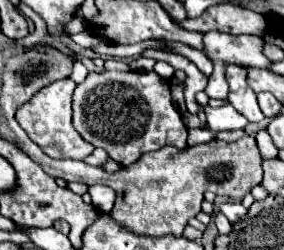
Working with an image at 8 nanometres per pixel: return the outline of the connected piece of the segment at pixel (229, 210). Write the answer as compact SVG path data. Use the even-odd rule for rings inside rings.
M224 203L222 207L220 207L220 211L230 219L230 221L236 221L238 217L242 219L242 217L246 217L246 209L242 207L242 203Z

